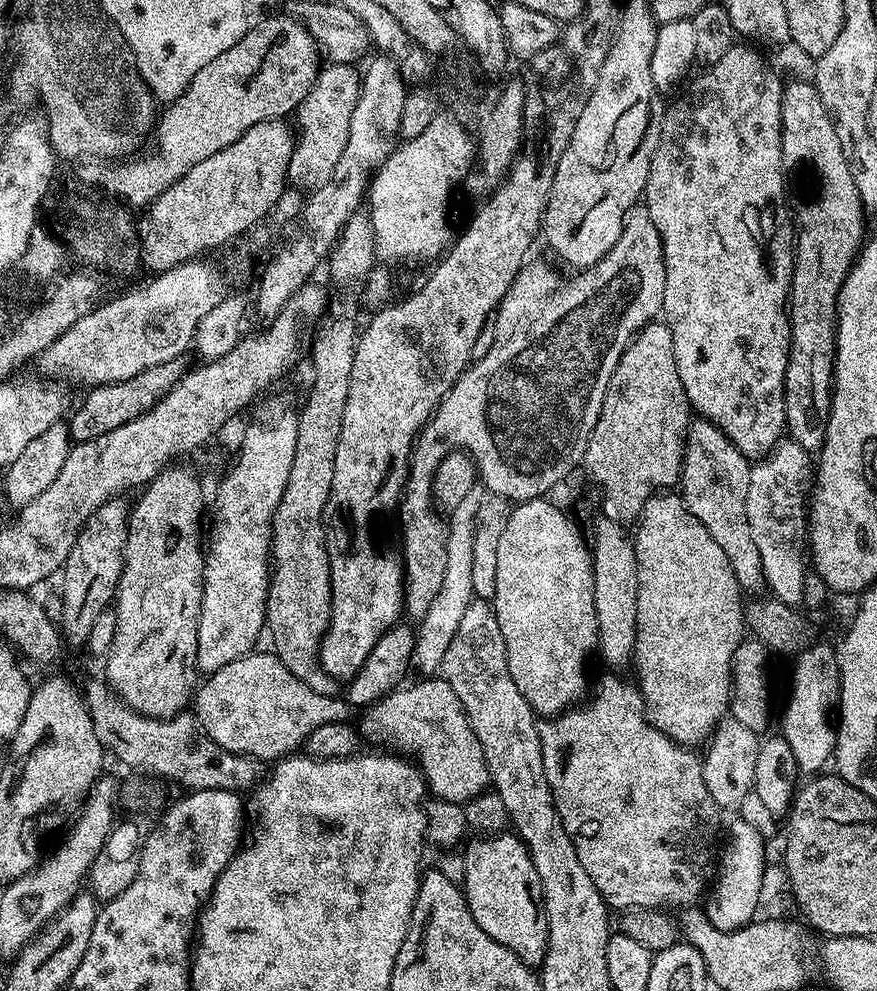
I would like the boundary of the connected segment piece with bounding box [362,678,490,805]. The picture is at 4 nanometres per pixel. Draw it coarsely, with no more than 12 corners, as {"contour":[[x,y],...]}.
{"contour":[[442,678],[367,709],[365,737],[414,758],[433,797],[465,805],[488,759]]}

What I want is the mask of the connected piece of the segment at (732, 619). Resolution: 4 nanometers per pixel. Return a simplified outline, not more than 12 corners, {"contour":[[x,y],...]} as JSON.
{"contour":[[675,491],[635,525],[635,679],[675,744],[725,719],[730,558]]}

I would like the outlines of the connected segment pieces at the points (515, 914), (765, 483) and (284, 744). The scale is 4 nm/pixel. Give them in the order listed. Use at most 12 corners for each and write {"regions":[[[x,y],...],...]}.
{"regions":[[[511,831],[463,849],[470,914],[523,964],[544,963],[538,870]],[[811,453],[757,461],[746,518],[771,595],[803,598]],[[271,651],[194,692],[196,723],[257,762],[291,756],[349,719]]]}

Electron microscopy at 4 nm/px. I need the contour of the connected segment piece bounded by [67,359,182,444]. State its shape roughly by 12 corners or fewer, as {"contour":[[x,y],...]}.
{"contour":[[181,361],[87,389],[67,421],[76,444],[153,408]]}

